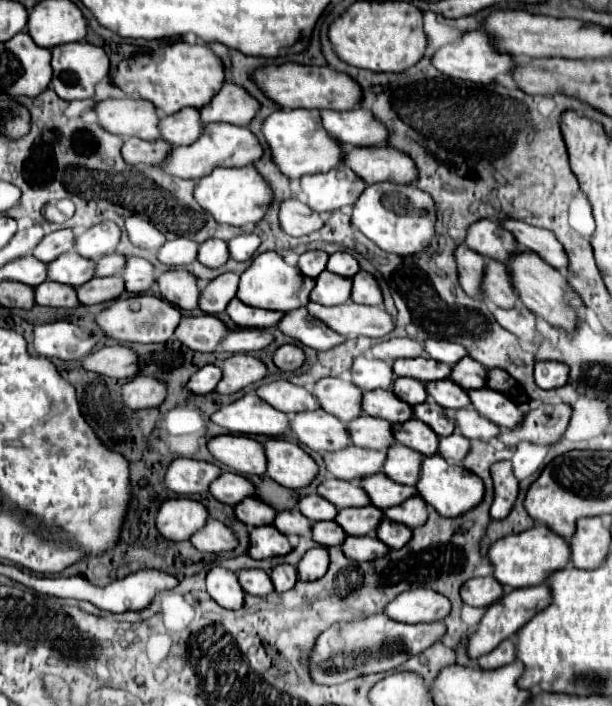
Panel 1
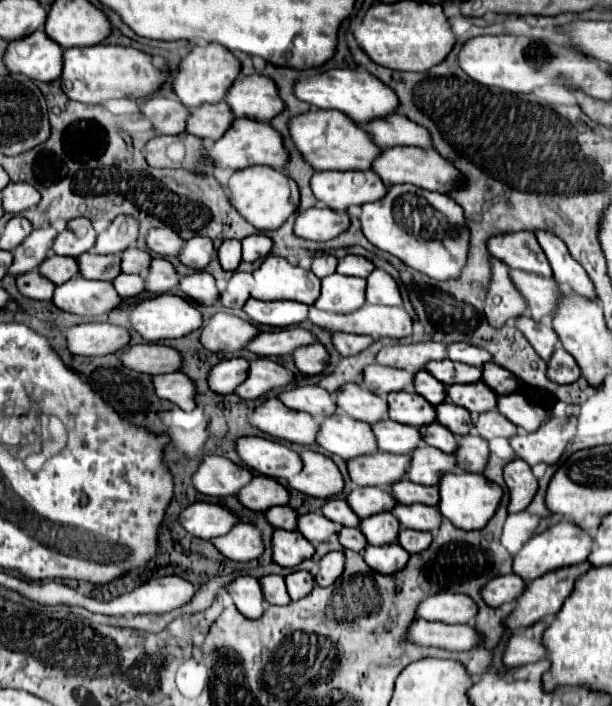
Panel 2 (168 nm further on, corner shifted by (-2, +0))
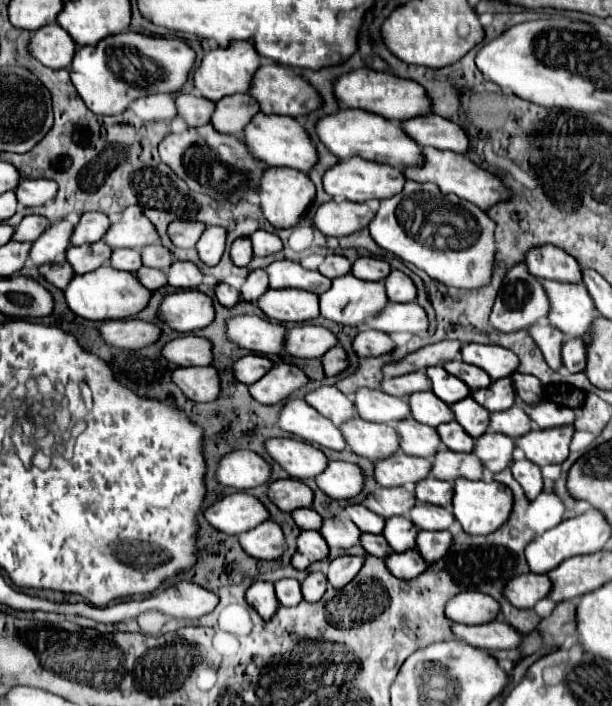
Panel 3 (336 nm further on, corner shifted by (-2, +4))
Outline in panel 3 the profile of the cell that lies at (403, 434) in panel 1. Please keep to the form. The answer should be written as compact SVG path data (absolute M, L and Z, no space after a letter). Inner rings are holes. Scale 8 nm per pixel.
M453 421L453 423L445 423L445 425L439 425L437 427L439 435L441 435L441 441L451 449L451 451L463 451L463 453L469 453L473 451L473 437L471 435L465 435L465 429Z

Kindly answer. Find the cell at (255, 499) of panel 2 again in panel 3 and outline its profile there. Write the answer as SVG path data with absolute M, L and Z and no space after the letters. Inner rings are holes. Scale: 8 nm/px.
M279 479L269 483L269 499L279 509L293 513L295 509L313 505L313 491L299 479Z

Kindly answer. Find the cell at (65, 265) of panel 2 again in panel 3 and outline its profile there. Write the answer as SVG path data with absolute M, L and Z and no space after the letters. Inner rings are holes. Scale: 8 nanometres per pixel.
M101 239L97 243L71 247L67 251L67 259L73 265L75 273L89 273L89 271L95 271L97 267L109 263L111 253L113 253L113 249Z

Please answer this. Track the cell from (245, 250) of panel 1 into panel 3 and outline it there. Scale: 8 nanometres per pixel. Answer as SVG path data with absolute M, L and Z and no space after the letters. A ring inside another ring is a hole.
M255 231L251 235L251 241L253 241L253 253L259 255L259 257L271 255L271 253L277 253L277 251L283 249L283 243L281 243L281 239L275 233Z

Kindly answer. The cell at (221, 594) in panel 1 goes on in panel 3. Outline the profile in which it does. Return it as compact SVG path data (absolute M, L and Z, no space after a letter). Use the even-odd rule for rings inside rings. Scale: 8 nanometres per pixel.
M257 581L249 587L247 591L247 603L265 619L269 621L277 609L279 609L279 601L277 601L277 595L275 595L275 589L273 589L273 583L269 581Z

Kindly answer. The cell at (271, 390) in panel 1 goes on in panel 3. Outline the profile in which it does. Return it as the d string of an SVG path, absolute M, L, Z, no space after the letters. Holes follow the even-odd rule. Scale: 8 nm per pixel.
M327 385L319 387L311 393L307 393L305 401L311 407L315 407L323 417L331 419L337 427L341 427L349 419L357 417L353 401L347 395L343 395L337 387L327 387Z

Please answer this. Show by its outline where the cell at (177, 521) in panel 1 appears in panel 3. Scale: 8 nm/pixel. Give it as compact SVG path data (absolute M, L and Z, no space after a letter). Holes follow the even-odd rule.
M233 493L205 511L207 521L227 533L239 535L269 519L269 509L249 493Z

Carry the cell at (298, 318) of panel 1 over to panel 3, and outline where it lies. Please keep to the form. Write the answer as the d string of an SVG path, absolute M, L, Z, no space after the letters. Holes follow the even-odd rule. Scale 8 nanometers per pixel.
M367 329L359 331L359 335L353 339L353 349L359 357L381 357L391 353L395 349L395 343L387 333Z

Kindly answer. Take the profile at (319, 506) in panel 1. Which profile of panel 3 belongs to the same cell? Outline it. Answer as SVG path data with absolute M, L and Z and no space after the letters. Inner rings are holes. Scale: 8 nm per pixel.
M351 505L347 507L347 515L351 521L363 531L363 533L375 533L379 535L385 527L385 519L373 511L369 511L365 505Z

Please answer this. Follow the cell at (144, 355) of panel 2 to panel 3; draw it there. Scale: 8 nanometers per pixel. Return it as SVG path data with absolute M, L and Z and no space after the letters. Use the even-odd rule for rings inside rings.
M185 335L169 341L163 347L163 357L169 361L191 367L191 365L211 365L213 363L213 345L205 337L197 335Z

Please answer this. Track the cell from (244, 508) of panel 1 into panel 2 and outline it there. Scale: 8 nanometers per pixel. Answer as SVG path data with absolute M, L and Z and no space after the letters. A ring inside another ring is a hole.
M277 505L277 507L269 507L265 511L267 521L277 527L277 529L285 529L285 531L293 531L297 525L297 513L287 507L287 505Z

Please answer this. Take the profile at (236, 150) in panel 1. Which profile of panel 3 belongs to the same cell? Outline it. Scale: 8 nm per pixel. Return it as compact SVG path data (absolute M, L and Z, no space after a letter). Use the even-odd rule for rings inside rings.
M257 113L253 117L253 121L245 127L245 135L243 141L249 145L249 149L253 151L253 155L257 155L259 161L263 161L269 167L293 167L293 169L301 169L305 173L309 173L315 163L319 161L317 157L317 149L309 137L309 133L305 131L305 127L293 119L293 117L279 117L279 115L265 115L265 113Z

